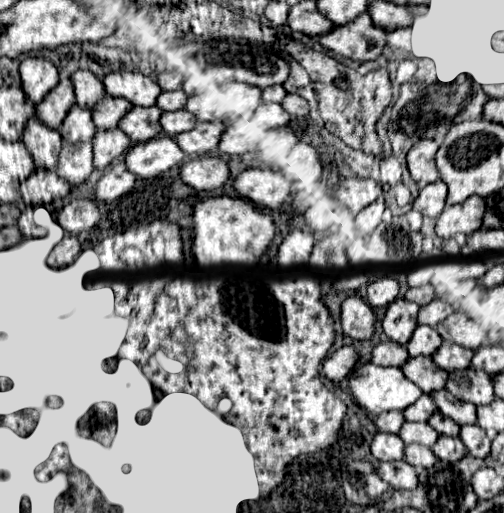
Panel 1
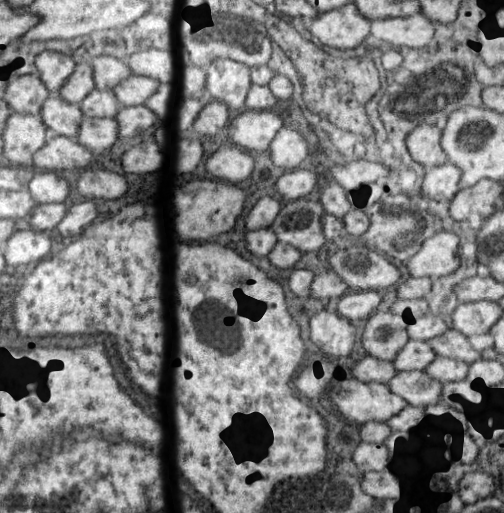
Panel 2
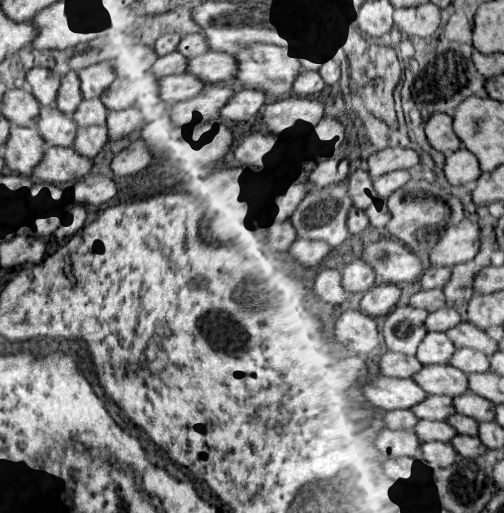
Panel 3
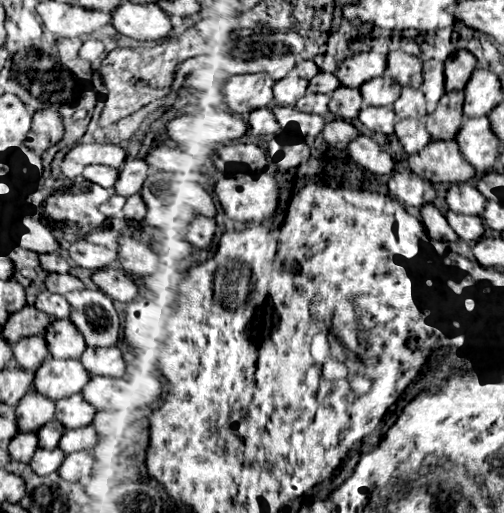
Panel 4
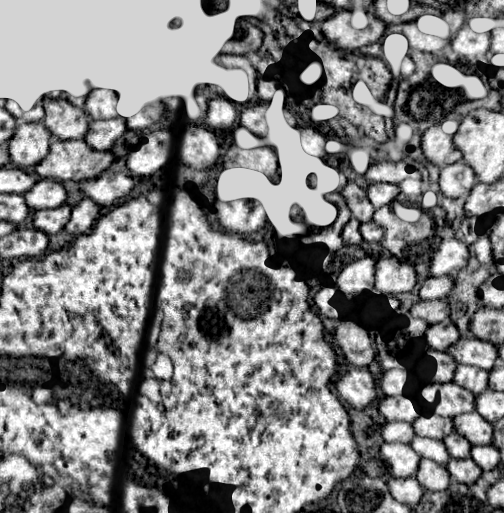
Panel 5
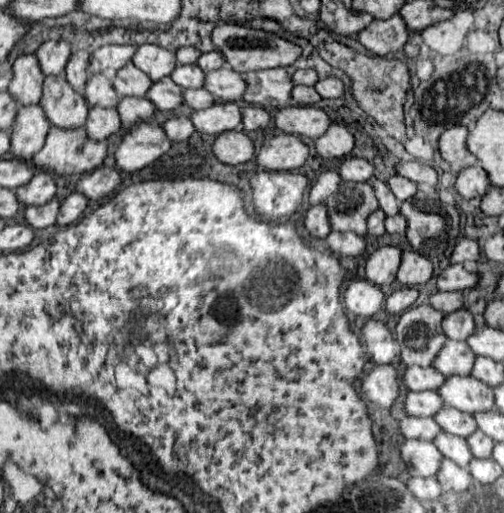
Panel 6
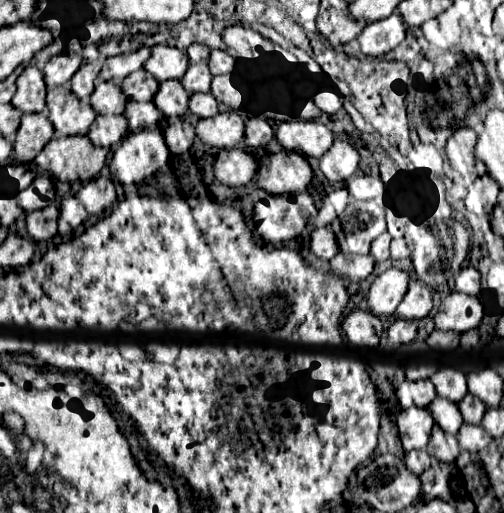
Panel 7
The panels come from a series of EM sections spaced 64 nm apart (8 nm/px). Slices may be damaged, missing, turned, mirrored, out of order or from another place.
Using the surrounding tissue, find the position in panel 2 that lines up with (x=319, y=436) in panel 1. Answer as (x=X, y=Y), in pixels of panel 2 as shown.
(x=293, y=452)

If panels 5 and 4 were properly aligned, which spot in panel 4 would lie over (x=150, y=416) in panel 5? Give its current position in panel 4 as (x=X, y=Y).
(x=326, y=435)

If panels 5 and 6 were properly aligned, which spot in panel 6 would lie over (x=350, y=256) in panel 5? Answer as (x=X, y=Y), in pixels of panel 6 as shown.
(x=371, y=246)

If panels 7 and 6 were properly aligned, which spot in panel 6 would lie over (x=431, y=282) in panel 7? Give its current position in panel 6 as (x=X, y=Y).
(x=432, y=252)

